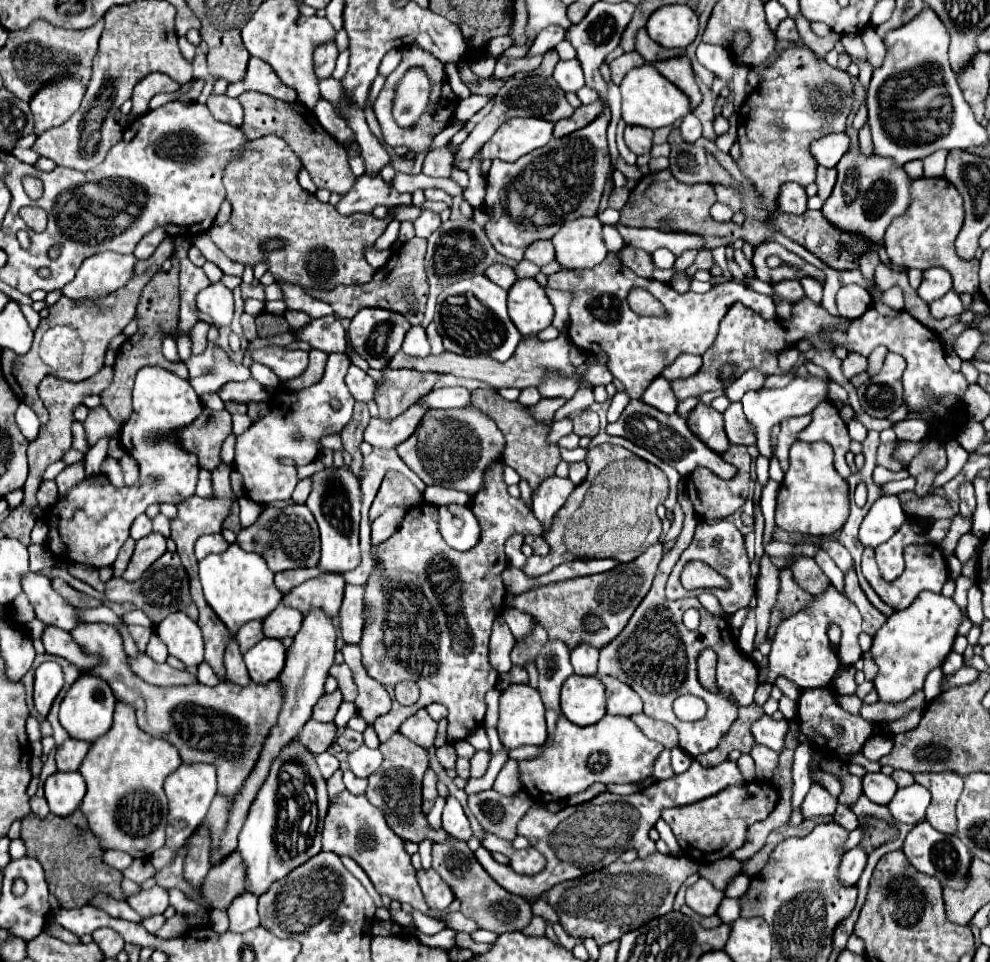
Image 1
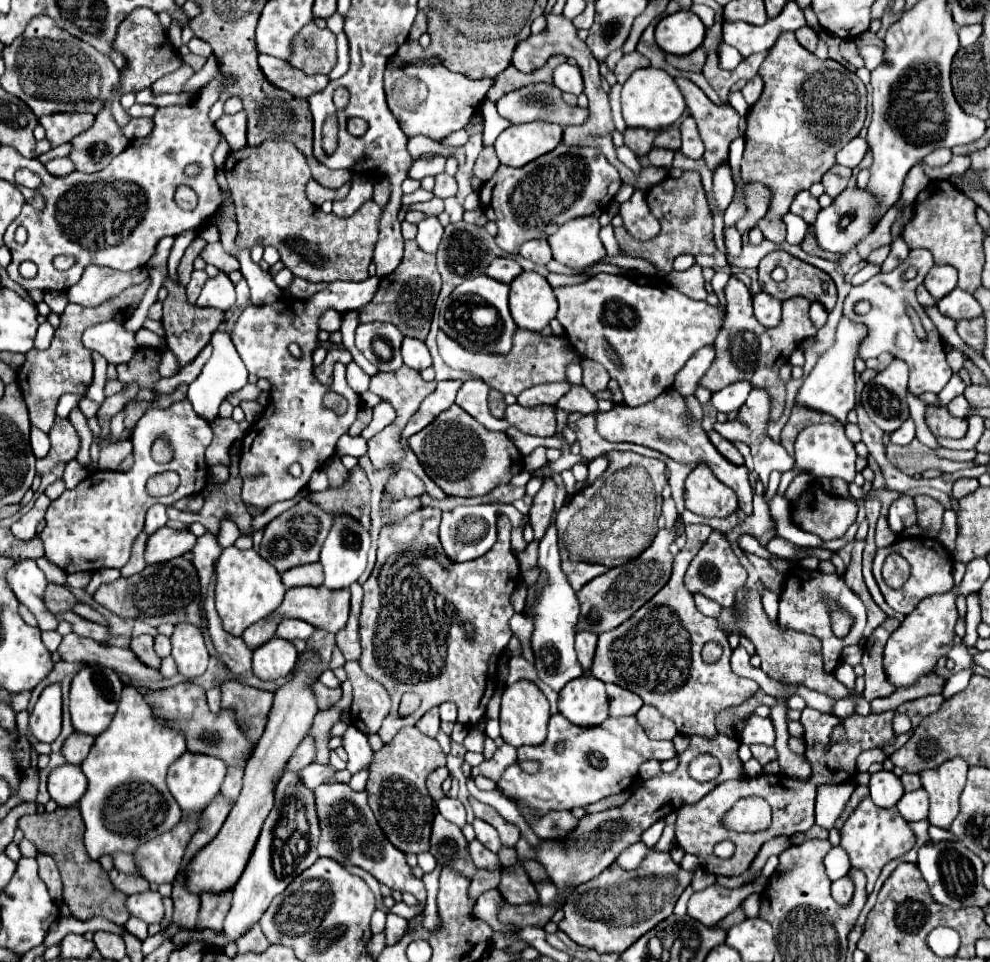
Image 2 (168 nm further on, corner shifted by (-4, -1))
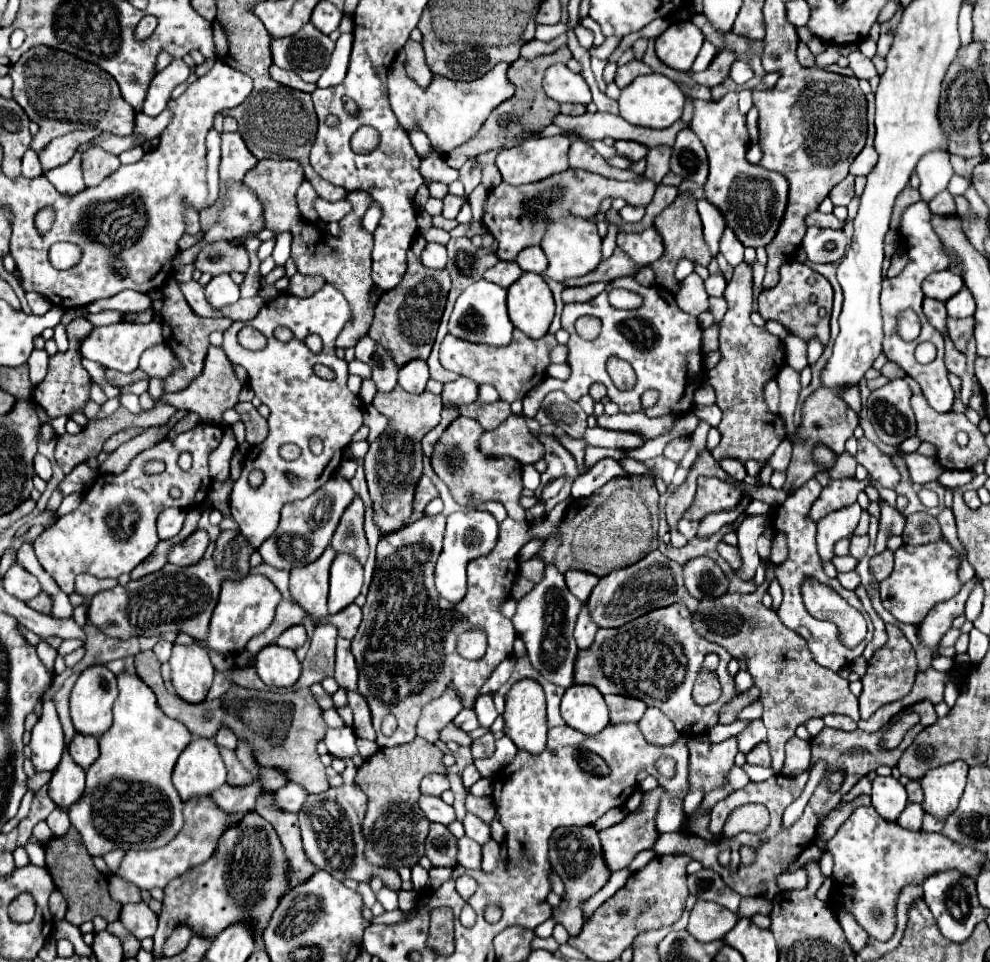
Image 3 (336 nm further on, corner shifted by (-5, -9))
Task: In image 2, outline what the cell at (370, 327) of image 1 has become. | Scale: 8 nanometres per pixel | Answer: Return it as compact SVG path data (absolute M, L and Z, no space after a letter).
M361 323L355 331L355 347L375 365L379 371L395 371L403 365L401 341L403 333L391 323Z

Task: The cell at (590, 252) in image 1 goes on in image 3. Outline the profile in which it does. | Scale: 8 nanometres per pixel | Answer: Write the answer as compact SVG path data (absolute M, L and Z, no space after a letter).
M568 215L562 219L550 221L546 235L540 243L542 251L548 257L548 269L544 275L554 281L566 281L570 277L582 277L590 273L602 261L600 245L602 245L602 239L596 231L596 219L582 219L582 217Z

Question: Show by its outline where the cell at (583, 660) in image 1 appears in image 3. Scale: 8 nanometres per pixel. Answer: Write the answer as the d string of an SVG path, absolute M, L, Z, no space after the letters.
M582 605L582 611L578 615L578 623L576 623L576 631L574 631L574 639L576 639L576 645L578 649L588 649L594 641L594 635L596 635L598 627L594 625L590 613L588 613L588 607Z

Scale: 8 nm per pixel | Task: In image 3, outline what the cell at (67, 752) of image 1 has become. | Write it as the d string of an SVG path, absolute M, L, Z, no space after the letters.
M76 733L74 739L70 741L68 745L70 749L70 755L72 759L82 767L82 769L88 769L100 755L100 749L98 749L98 739L92 737L92 735L82 735L82 733Z

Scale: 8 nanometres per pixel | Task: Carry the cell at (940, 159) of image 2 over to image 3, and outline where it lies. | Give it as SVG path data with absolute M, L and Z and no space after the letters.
M948 151L926 153L916 165L916 173L920 177L922 199L930 201L936 193L948 187L948 181L954 175L952 165L950 165L950 153Z

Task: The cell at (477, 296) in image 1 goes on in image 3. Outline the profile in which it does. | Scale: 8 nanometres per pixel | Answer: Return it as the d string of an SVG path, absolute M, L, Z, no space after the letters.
M476 281L470 287L464 289L464 293L458 297L448 331L454 337L474 341L474 343L488 343L488 345L508 345L512 339L514 325L510 323L510 317L506 313L506 293L502 287L490 283L490 281Z

